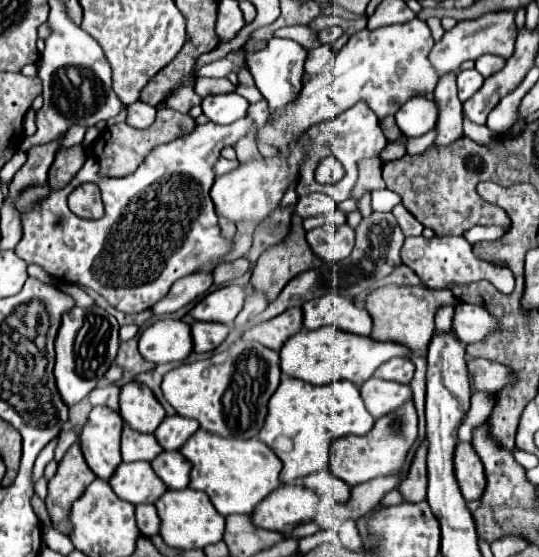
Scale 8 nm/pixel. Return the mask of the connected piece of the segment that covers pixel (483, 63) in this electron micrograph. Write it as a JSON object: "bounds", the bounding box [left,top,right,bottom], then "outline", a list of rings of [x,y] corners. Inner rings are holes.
{"bounds":[475,55,505,77],"outline":[[[481,55],[477,61],[475,61],[475,69],[483,75],[483,77],[489,77],[497,71],[501,71],[501,67],[505,65],[505,59],[497,57],[497,55]]]}

